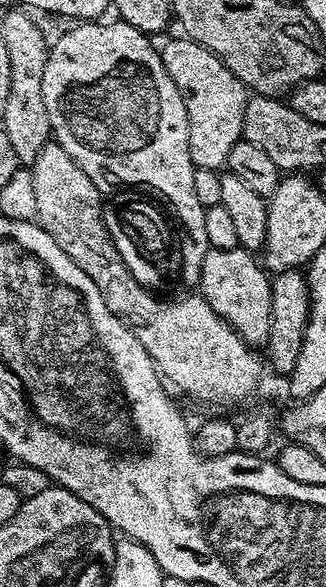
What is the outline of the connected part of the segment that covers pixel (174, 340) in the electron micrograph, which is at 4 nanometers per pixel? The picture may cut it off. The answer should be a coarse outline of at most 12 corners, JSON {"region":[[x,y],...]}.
{"region":[[64,146],[30,173],[37,224],[96,282],[159,373],[210,404],[257,390],[263,357],[201,294],[132,278],[103,193]]}

